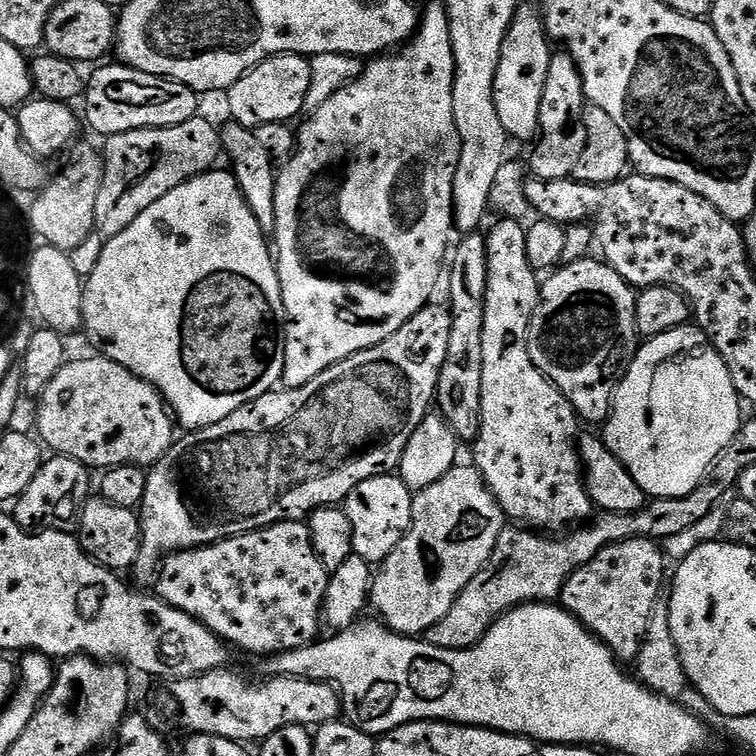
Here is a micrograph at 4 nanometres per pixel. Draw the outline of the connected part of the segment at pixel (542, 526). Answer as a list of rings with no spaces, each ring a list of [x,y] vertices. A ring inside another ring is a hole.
[[[503,218],[497,219],[495,222],[497,224],[493,226],[492,233],[487,233],[486,236],[488,242],[488,277],[486,278],[486,314],[484,315],[484,325],[482,326],[482,398],[480,399],[480,435],[474,444],[474,447],[476,447],[474,467],[478,469],[480,477],[488,484],[489,490],[494,494],[494,498],[500,504],[500,508],[509,521],[519,522],[524,526],[535,526],[540,530],[556,530],[552,528],[568,530],[581,522],[587,521],[594,512],[594,505],[592,499],[588,496],[588,487],[584,485],[584,473],[580,466],[580,450],[577,440],[582,432],[582,429],[580,429],[582,424],[576,415],[576,409],[552,385],[545,372],[538,370],[538,366],[534,366],[534,358],[530,358],[530,350],[528,349],[530,326],[536,313],[536,307],[540,304],[542,284],[539,279],[536,281],[536,276],[538,276],[537,269],[528,265],[525,225],[519,220],[505,220]]]

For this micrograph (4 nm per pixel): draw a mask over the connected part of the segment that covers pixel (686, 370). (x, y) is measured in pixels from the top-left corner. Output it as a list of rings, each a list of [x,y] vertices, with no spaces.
[[[695,326],[675,328],[666,334],[658,334],[645,339],[636,349],[636,356],[632,359],[632,365],[628,367],[628,373],[621,378],[620,384],[616,387],[611,413],[602,428],[602,438],[610,451],[622,462],[622,466],[626,466],[626,470],[630,470],[634,482],[638,482],[638,486],[642,486],[642,490],[648,493],[649,497],[665,500],[666,498],[688,496],[690,490],[694,490],[694,486],[698,486],[704,481],[717,458],[724,453],[726,446],[730,446],[730,442],[738,434],[742,423],[740,407],[742,407],[742,401],[730,378],[730,370],[715,346],[708,341],[708,335]]]

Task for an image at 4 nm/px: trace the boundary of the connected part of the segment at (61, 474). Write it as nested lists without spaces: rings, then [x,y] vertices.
[[[49,455],[40,465],[38,474],[34,474],[34,482],[30,482],[30,486],[26,486],[26,490],[22,490],[14,502],[16,523],[25,530],[75,533],[80,522],[80,512],[90,498],[88,476],[90,469],[82,462],[69,456]]]

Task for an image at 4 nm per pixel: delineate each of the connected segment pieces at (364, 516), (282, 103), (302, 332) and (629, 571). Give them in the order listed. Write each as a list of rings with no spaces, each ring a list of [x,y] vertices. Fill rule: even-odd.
[[[396,474],[371,476],[366,478],[366,482],[358,482],[358,486],[354,486],[354,490],[342,505],[348,513],[354,534],[353,553],[361,556],[368,565],[383,564],[394,546],[398,546],[398,542],[402,542],[402,538],[410,530],[413,495],[413,489],[404,485]]]
[[[285,54],[272,56],[254,66],[234,86],[226,90],[228,96],[228,112],[233,121],[255,130],[258,126],[266,126],[266,122],[295,121],[299,112],[305,111],[306,94],[312,81],[312,65],[303,56]]]
[[[447,3],[432,4],[423,9],[418,20],[415,36],[395,54],[381,54],[363,65],[360,78],[339,88],[304,125],[299,125],[296,134],[296,151],[279,169],[276,178],[276,230],[274,233],[274,259],[276,273],[280,279],[284,311],[290,323],[286,328],[286,362],[283,383],[290,388],[306,386],[322,370],[350,358],[367,348],[382,343],[394,334],[407,320],[414,318],[420,309],[433,299],[432,291],[440,280],[440,271],[445,271],[444,255],[449,255],[448,239],[454,236],[452,218],[452,195],[456,167],[460,161],[460,135],[454,122],[454,82],[456,81],[456,59],[450,36],[450,18]]]
[[[627,540],[612,544],[577,570],[560,591],[559,603],[562,607],[578,617],[584,627],[612,651],[617,661],[632,662],[640,655],[640,647],[644,645],[656,605],[661,603],[660,587],[663,584],[665,587],[666,576],[664,580],[664,556],[660,548],[661,545],[655,540]]]

